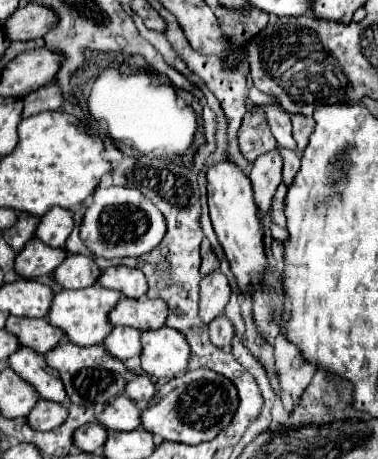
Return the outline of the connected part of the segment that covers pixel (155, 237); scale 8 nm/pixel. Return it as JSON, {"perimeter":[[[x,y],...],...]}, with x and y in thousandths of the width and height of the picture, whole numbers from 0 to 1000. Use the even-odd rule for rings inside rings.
{"perimeter":[[[257,407],[246,442],[235,447],[220,486],[214,521],[257,556],[278,564],[299,560],[373,560],[410,542],[437,512],[437,473],[426,460],[368,416],[347,407]]]}

